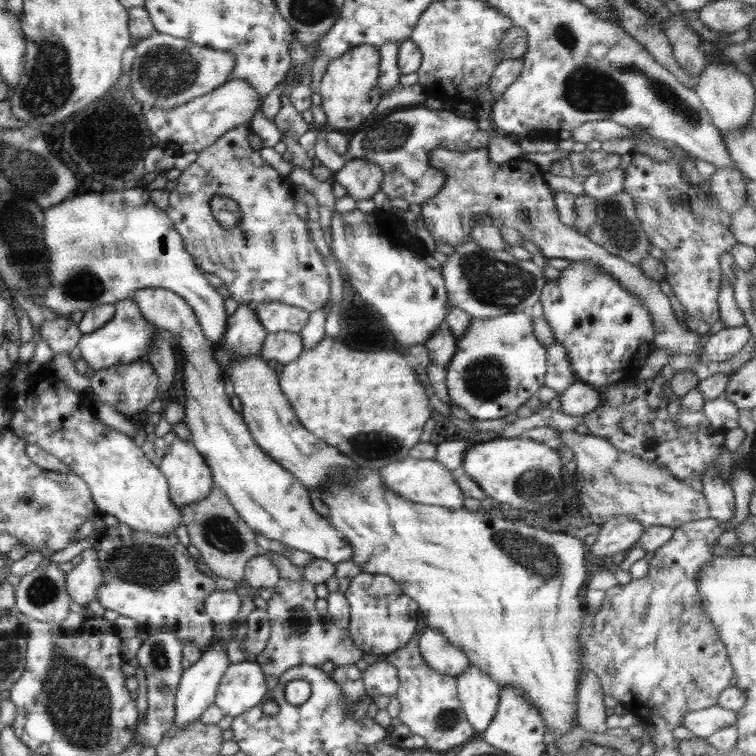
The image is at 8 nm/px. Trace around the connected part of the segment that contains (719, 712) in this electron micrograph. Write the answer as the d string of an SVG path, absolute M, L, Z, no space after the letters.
M716 704L702 710L686 713L682 719L682 726L693 732L694 737L706 739L725 726L735 725L736 713L737 711L726 710Z

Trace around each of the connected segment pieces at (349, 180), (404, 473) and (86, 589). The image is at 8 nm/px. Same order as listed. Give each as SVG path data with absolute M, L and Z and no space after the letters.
M350 159L336 174L335 180L354 201L371 200L381 190L382 170L363 159Z
M407 456L404 460L391 462L379 470L382 482L390 490L412 502L438 505L449 509L464 508L465 496L460 486L456 484L455 473L434 458L415 459Z
M86 548L81 555L80 564L74 565L66 573L66 592L76 604L88 606L89 602L96 600L96 589L102 581L102 570L94 549Z

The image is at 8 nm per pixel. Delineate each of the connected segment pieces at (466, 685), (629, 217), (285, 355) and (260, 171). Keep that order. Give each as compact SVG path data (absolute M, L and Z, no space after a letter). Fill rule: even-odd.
M471 665L457 680L457 696L468 722L484 732L496 714L501 689L490 676Z
M620 192L620 194L610 196L607 200L596 201L595 208L597 220L585 234L594 244L602 246L610 254L635 265L639 265L643 258L648 258L652 244L648 242L647 234L636 217L630 194Z
M280 330L267 333L260 355L265 360L276 360L285 365L296 360L303 350L299 333Z
M248 122L248 124L240 124L240 126L236 126L236 128L232 128L232 130L228 130L226 134L223 134L217 142L214 142L213 146L198 153L196 162L188 166L177 181L170 186L170 202L168 202L168 208L166 208L165 212L167 213L169 220L173 223L173 228L181 234L182 240L184 240L184 248L190 255L192 255L192 260L204 273L206 272L216 275L224 283L226 289L232 293L231 297L238 302L238 305L242 303L250 303L254 305L260 302L282 302L290 306L300 307L309 313L322 309L322 307L329 301L331 286L334 282L332 278L332 270L325 266L325 262L322 261L322 255L316 248L316 245L312 242L307 222L297 215L297 203L294 198L295 186L290 182L287 176L280 176L272 166L260 157L261 154L256 152L256 150L250 146L250 143L247 140L247 136L250 132L251 122ZM216 196L231 198L232 201L235 201L239 205L241 222L238 227L224 230L224 227L213 218L213 215L211 214L211 201L212 197Z

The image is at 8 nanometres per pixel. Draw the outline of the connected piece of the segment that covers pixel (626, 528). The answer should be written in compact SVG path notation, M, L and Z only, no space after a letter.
M632 515L610 517L608 521L600 526L601 530L597 534L597 540L590 546L590 551L595 557L607 558L609 560L616 552L627 553L632 549L646 529Z

